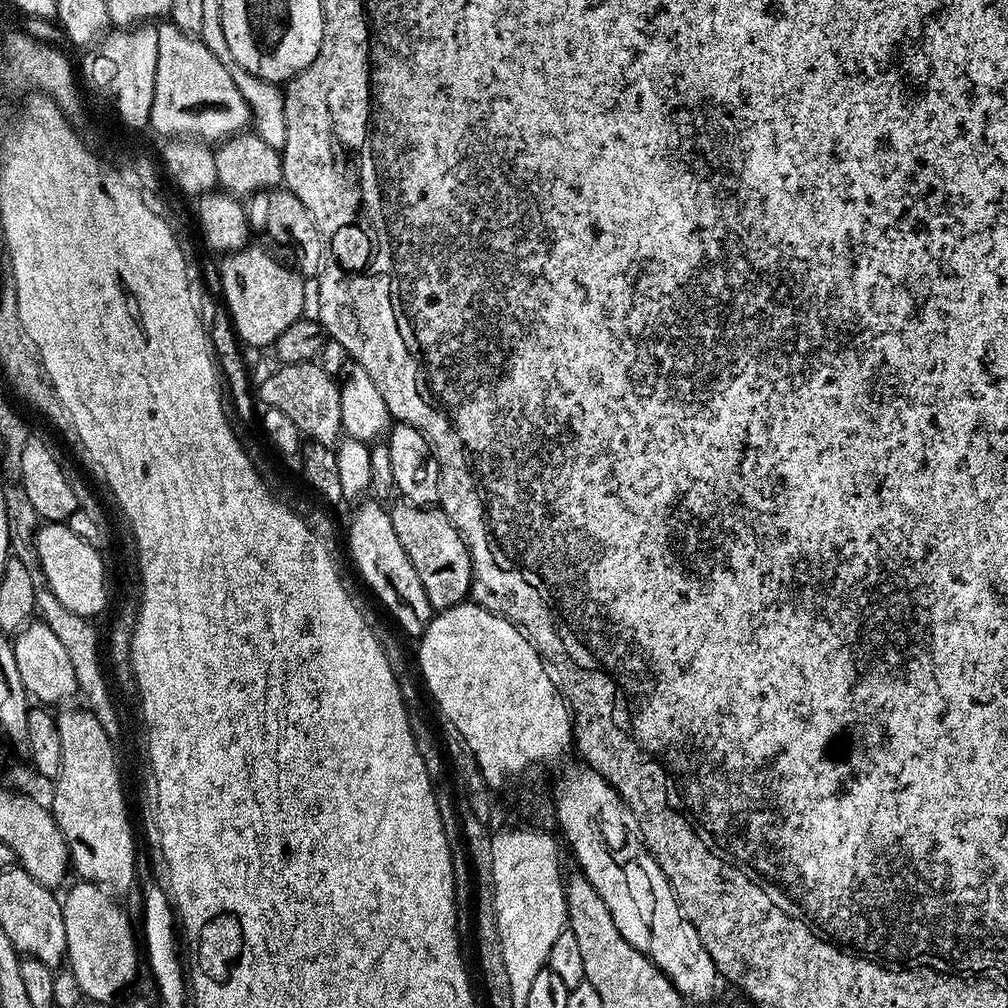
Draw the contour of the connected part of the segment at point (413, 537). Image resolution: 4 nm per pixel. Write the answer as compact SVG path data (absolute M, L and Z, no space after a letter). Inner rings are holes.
M399 503L390 508L394 534L398 534L402 550L406 550L414 570L418 570L418 578L433 609L465 603L469 599L468 591L474 588L472 556L468 552L468 543L461 538L460 531L439 507Z

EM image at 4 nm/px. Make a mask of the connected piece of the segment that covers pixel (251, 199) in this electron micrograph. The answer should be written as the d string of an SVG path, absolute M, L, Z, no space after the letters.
M279 186L263 188L249 195L246 200L248 226L253 233L265 232L280 248L289 248L296 259L295 267L305 277L315 277L320 271L320 262L326 251L325 241L322 239L318 226L302 206L302 202L289 189Z

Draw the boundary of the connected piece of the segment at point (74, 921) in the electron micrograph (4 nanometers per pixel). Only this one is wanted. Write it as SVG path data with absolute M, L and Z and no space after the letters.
M76 882L76 885L68 892L68 897L63 897L62 907L64 909L64 925L66 926L66 968L74 974L74 982L78 982L80 987L81 997L87 998L88 996L92 1000L112 1000L132 979L136 976L136 967L139 966L140 962L142 964L142 956L139 952L136 953L136 940L138 944L138 936L132 933L132 924L128 921L128 916L124 913L124 908L116 900L117 897L113 895L111 891L107 888L101 888L99 884L90 884L87 882Z

